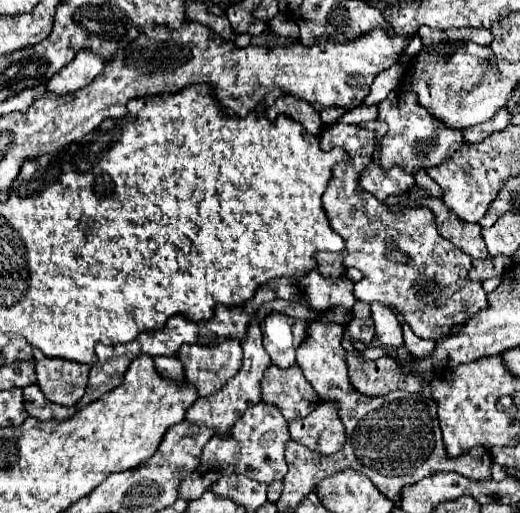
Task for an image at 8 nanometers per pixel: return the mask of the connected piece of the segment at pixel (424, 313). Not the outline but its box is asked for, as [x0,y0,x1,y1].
[319,124,487,340]

